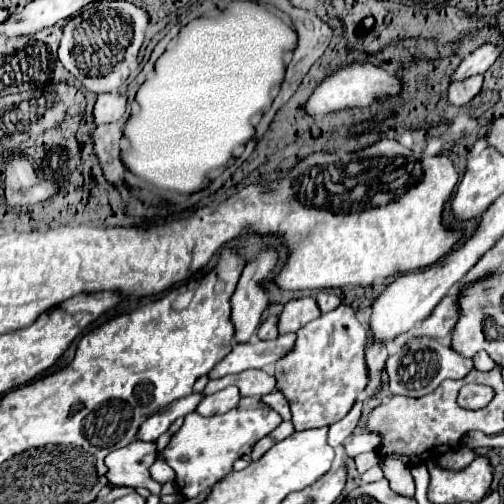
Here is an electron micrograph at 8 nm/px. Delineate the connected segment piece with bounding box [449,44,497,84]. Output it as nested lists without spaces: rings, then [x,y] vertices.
[[[483,44],[481,48],[477,48],[471,56],[467,56],[467,58],[455,68],[449,84],[467,80],[467,78],[471,78],[471,76],[475,76],[475,74],[485,74],[485,72],[491,68],[491,64],[495,62],[495,58],[497,58],[495,46]]]

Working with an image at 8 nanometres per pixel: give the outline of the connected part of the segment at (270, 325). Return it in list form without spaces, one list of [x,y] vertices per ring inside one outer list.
[[[267,318],[261,328],[257,330],[257,336],[259,340],[271,340],[271,338],[277,338],[277,318]]]

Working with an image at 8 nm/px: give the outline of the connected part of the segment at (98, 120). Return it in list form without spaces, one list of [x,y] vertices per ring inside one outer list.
[[[101,94],[97,96],[97,102],[93,106],[93,124],[103,126],[119,120],[125,114],[127,96],[125,94]]]

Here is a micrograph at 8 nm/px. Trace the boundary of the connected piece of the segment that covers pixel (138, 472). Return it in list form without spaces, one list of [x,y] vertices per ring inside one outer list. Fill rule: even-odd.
[[[135,440],[121,450],[113,450],[107,454],[105,464],[109,468],[107,478],[115,486],[129,486],[129,488],[147,488],[151,494],[161,492],[161,484],[155,482],[149,474],[151,464],[157,458],[155,442],[141,442]]]

